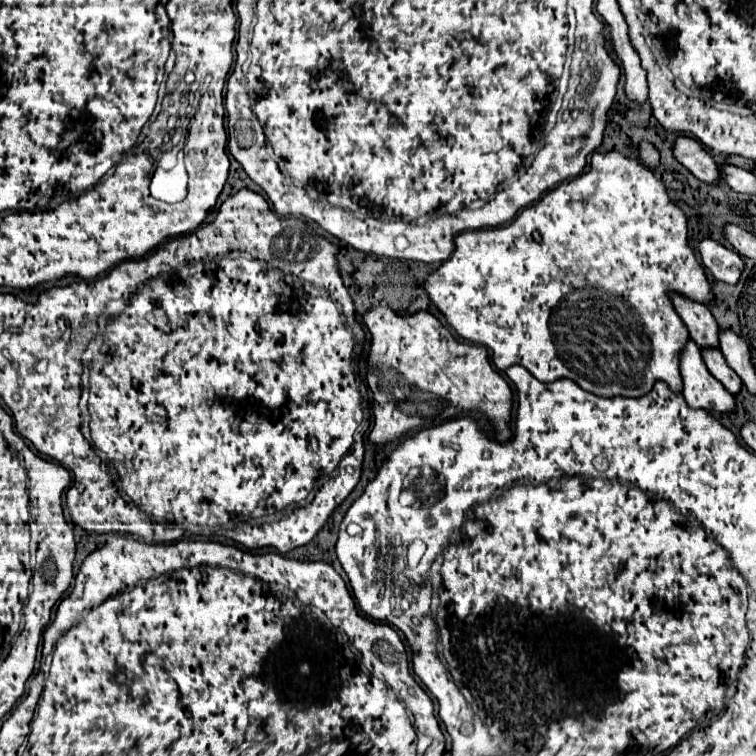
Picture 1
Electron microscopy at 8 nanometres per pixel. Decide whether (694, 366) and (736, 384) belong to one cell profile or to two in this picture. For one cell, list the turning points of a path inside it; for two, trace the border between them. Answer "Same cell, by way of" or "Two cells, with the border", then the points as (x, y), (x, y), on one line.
Two cells, with the border (701, 350), (708, 371), (724, 385), (728, 393), (735, 396)

